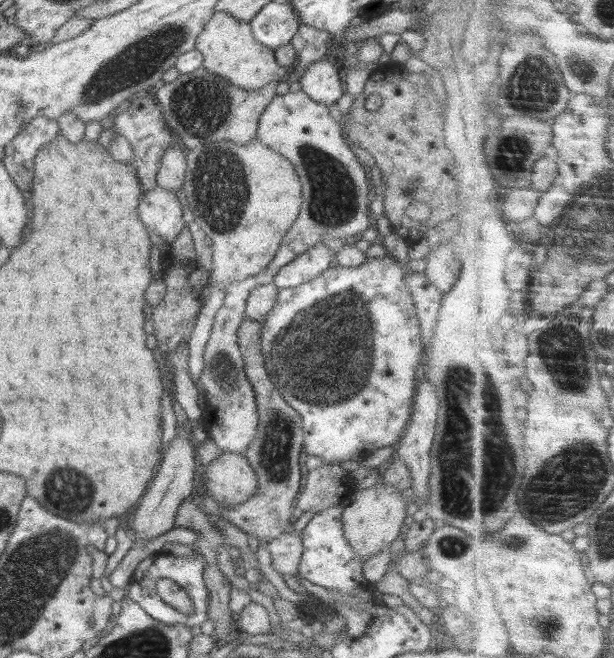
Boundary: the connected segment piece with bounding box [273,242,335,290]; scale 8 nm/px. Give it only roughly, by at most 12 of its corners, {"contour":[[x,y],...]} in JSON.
{"contour":[[326,243],[306,250],[276,273],[280,290],[310,282],[335,259]]}

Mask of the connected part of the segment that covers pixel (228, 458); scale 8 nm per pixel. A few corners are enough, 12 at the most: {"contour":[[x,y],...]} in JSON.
{"contour":[[222,451],[204,472],[207,496],[238,506],[257,489],[242,454]]}

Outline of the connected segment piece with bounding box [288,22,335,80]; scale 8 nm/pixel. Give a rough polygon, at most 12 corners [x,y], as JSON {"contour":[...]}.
{"contour":[[300,22],[289,42],[297,59],[288,79],[299,80],[313,62],[325,58],[335,37]]}

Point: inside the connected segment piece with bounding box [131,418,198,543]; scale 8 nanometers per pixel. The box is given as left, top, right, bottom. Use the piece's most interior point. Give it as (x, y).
(173, 481)

